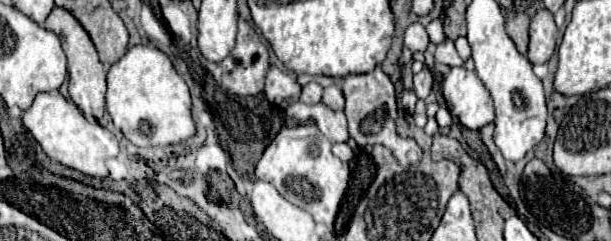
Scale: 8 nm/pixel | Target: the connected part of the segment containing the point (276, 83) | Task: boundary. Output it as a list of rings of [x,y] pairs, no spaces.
[[[276,65],[270,67],[268,77],[266,77],[266,89],[264,89],[270,103],[280,105],[288,97],[298,97],[300,91],[302,91],[302,87],[296,81],[296,75],[284,73]]]

